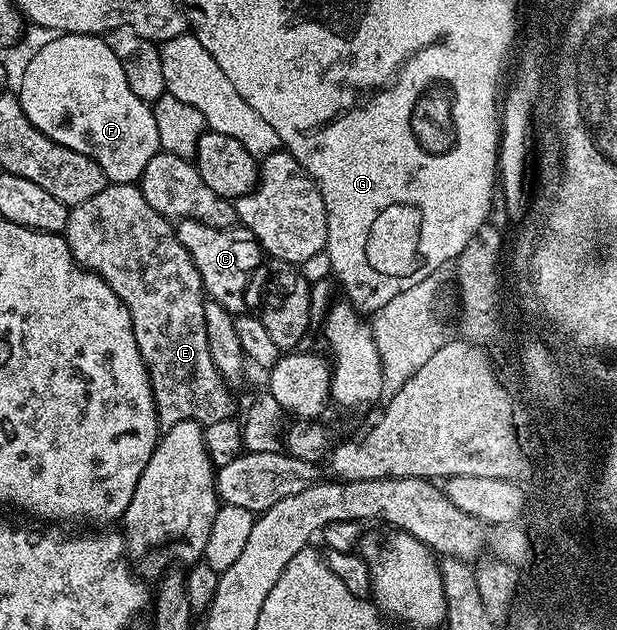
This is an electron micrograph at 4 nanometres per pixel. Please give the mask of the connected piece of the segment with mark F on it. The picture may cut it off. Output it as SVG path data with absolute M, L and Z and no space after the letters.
M64 33L51 37L54 38L51 41L44 42L31 55L30 62L27 63L26 70L22 73L22 82L19 83L18 89L16 88L16 96L24 115L28 115L31 123L40 131L44 131L44 135L48 135L56 143L60 143L72 151L80 151L80 155L88 155L88 159L95 161L100 167L100 171L104 171L109 184L133 185L141 182L144 167L148 167L148 159L152 159L160 151L160 131L156 131L156 115L151 102L140 99L140 95L136 95L136 91L132 91L132 87L128 83L128 75L124 75L124 67L120 63L120 59L116 59L113 44L105 36L92 33Z

